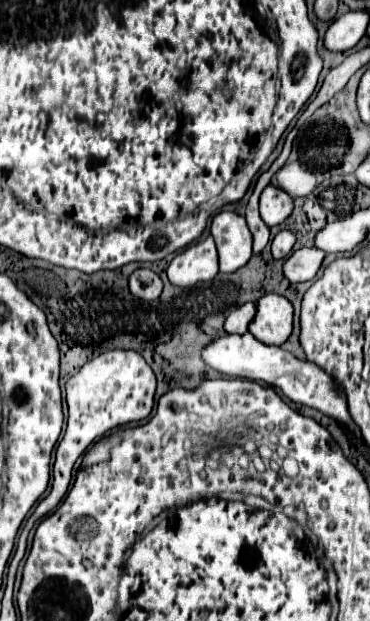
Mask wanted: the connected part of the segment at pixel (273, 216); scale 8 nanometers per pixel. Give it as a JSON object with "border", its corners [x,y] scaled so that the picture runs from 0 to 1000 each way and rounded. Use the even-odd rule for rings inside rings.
{"border":[[[724,298],[703,314],[703,346],[724,366],[757,362],[789,343],[789,333],[784,314],[757,301]]]}

